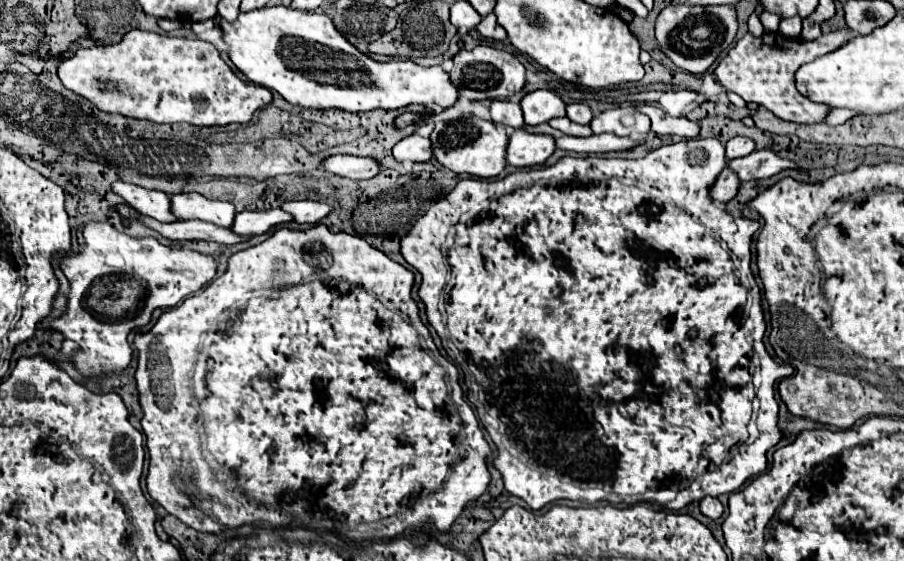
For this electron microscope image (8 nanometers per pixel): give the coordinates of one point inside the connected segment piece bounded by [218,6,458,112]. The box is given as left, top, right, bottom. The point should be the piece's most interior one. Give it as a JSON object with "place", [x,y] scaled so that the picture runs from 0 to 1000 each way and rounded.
{"place":[332,98]}

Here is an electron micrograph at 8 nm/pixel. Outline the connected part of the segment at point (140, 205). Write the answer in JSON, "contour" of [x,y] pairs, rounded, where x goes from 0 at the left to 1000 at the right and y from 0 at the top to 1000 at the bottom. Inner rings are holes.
{"contour":[[[126,324],[126,342],[133,346],[146,371],[150,371],[155,381],[173,389],[175,396],[195,396],[197,389],[190,381],[188,349],[177,339],[162,339],[150,328],[139,324]]]}

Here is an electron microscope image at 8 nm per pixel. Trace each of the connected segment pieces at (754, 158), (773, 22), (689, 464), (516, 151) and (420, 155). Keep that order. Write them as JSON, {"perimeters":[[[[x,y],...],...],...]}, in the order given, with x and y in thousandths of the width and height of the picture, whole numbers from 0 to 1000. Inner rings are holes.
{"perimeters":[[[[834,267],[823,282],[808,285],[805,296],[819,314],[821,324],[843,321],[843,317],[847,321],[865,303],[887,303],[883,292],[858,278],[854,267]]],[[[843,21],[841,36],[843,36],[847,57],[861,57],[861,43],[863,43],[865,32],[861,25],[856,25],[856,21]]],[[[772,246],[772,250],[759,250],[759,253],[732,260],[728,267],[721,267],[717,278],[704,285],[664,282],[656,276],[648,282],[624,278],[613,296],[574,303],[569,310],[558,314],[555,321],[529,321],[529,317],[509,321],[500,335],[500,342],[496,342],[485,360],[480,360],[480,367],[476,367],[471,374],[471,381],[458,396],[458,403],[451,410],[451,417],[445,421],[442,453],[447,456],[447,463],[451,471],[456,471],[467,488],[467,506],[462,513],[462,528],[471,545],[473,578],[485,592],[489,610],[493,610],[493,599],[498,592],[498,606],[491,613],[498,642],[513,660],[520,656],[520,667],[527,670],[527,681],[531,688],[529,713],[540,727],[540,738],[542,742],[549,738],[549,745],[558,759],[558,770],[560,770],[558,788],[562,791],[560,795],[562,806],[558,799],[553,799],[551,813],[546,816],[544,827],[555,845],[558,870],[566,884],[577,888],[588,909],[597,909],[604,898],[615,895],[615,891],[639,891],[639,895],[650,895],[650,898],[659,898],[666,891],[673,891],[675,898],[719,895],[719,898],[728,898],[732,906],[739,906],[739,909],[752,909],[768,891],[777,891],[781,881],[794,884],[801,877],[812,877],[825,856],[830,856],[847,838],[847,802],[858,795],[865,781],[865,770],[861,763],[861,713],[856,706],[856,684],[858,684],[858,677],[876,668],[878,656],[874,649],[856,645],[844,610],[847,574],[843,542],[841,542],[841,517],[838,517],[838,506],[830,481],[830,435],[832,435],[832,421],[841,406],[841,399],[836,392],[827,392],[827,389],[816,387],[814,392],[808,378],[803,378],[801,371],[794,371],[785,353],[785,335],[790,332],[790,324],[792,324],[794,310],[801,303],[801,296],[803,296],[801,257],[796,257],[792,246],[783,246],[783,250]],[[553,681],[564,684],[564,706],[560,706],[560,713],[564,713],[569,720],[564,720],[555,709],[555,692],[551,692]],[[834,709],[841,709],[841,734],[838,734],[838,749],[836,749],[841,775],[834,791],[816,799],[819,791],[823,791],[827,784],[825,759],[832,742],[832,713]],[[602,749],[608,749],[608,763],[602,763]],[[631,784],[637,784],[639,791],[631,795]],[[617,813],[622,813],[622,820],[624,820],[622,824],[624,848],[617,841],[619,838]],[[622,852],[626,856],[624,859],[626,866],[628,866],[628,852],[633,852],[633,859],[635,859],[633,877],[622,873],[617,863],[613,863],[613,859],[619,859]],[[761,863],[765,866],[765,873],[770,873],[770,881],[748,881],[746,877],[746,870],[750,870],[750,877],[752,877]]],[[[569,232],[562,253],[560,285],[571,299],[586,299],[602,292],[615,267],[615,253],[606,239],[591,239],[582,232]]],[[[454,239],[436,260],[436,282],[440,289],[473,289],[478,282],[476,250],[465,239]]]]}

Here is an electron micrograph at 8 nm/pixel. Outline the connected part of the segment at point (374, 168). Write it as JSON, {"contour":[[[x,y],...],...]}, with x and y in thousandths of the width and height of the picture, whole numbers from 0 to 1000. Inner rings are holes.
{"contour":[[[365,278],[358,285],[363,307],[389,321],[407,321],[420,310],[423,292],[416,282],[398,282],[398,278]]]}

